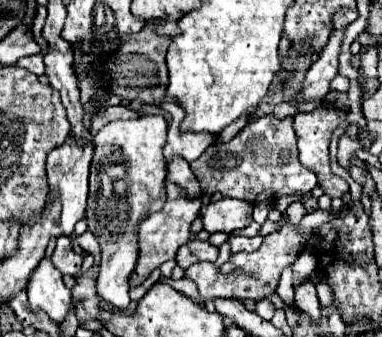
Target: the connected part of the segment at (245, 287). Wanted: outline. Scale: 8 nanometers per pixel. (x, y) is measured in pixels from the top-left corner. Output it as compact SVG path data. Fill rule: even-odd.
M316 209L312 213L306 213L298 225L286 223L282 229L266 235L264 243L258 251L230 255L228 263L234 265L232 273L222 273L218 267L214 267L214 263L200 261L200 263L194 263L192 267L188 267L186 277L198 285L198 291L204 297L206 303L210 303L214 299L238 299L238 301L254 299L254 301L262 301L262 299L266 299L268 295L274 293L274 289L278 285L278 279L280 279L280 273L298 259L300 251L304 249L304 241L314 233L314 227L320 227L322 223L332 221L332 217L334 217L334 211Z

